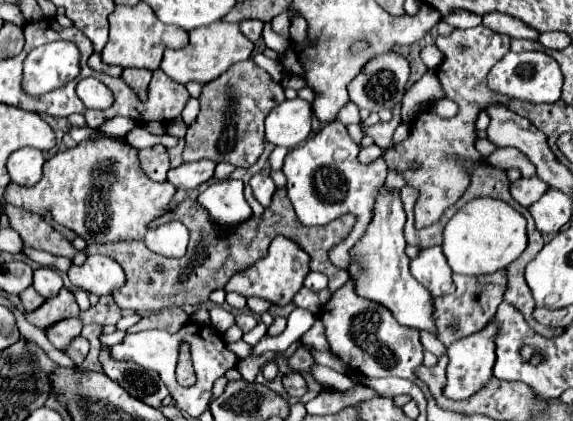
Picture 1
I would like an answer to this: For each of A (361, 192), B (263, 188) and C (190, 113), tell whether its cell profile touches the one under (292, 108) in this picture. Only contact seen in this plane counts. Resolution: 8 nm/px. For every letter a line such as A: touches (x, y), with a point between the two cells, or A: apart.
A: touches (300, 143)
B: apart
C: apart

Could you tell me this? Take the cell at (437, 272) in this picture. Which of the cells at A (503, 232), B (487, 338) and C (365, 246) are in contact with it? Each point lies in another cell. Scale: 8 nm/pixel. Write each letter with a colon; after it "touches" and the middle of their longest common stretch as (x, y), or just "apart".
A: touches (445, 258)
B: apart
C: touches (417, 280)

